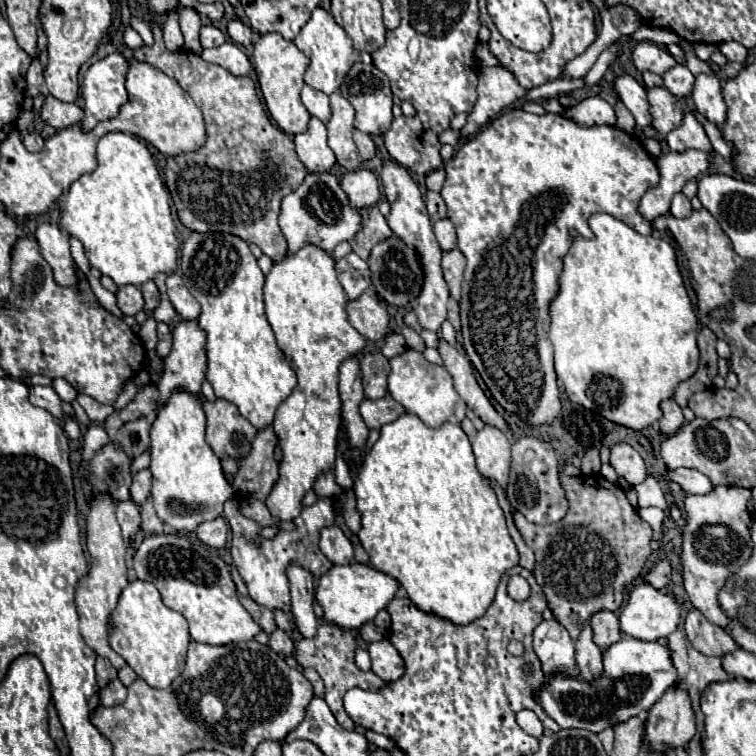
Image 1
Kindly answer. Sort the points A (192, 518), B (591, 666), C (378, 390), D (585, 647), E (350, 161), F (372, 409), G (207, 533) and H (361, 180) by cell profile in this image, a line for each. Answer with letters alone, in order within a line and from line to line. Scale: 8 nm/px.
A
B D
C
E
F
G
H

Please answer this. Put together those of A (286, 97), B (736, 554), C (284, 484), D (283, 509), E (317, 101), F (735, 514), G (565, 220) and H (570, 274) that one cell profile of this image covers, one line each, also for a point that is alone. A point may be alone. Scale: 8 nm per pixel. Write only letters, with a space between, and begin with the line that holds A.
A
B F
C D
E
G
H

